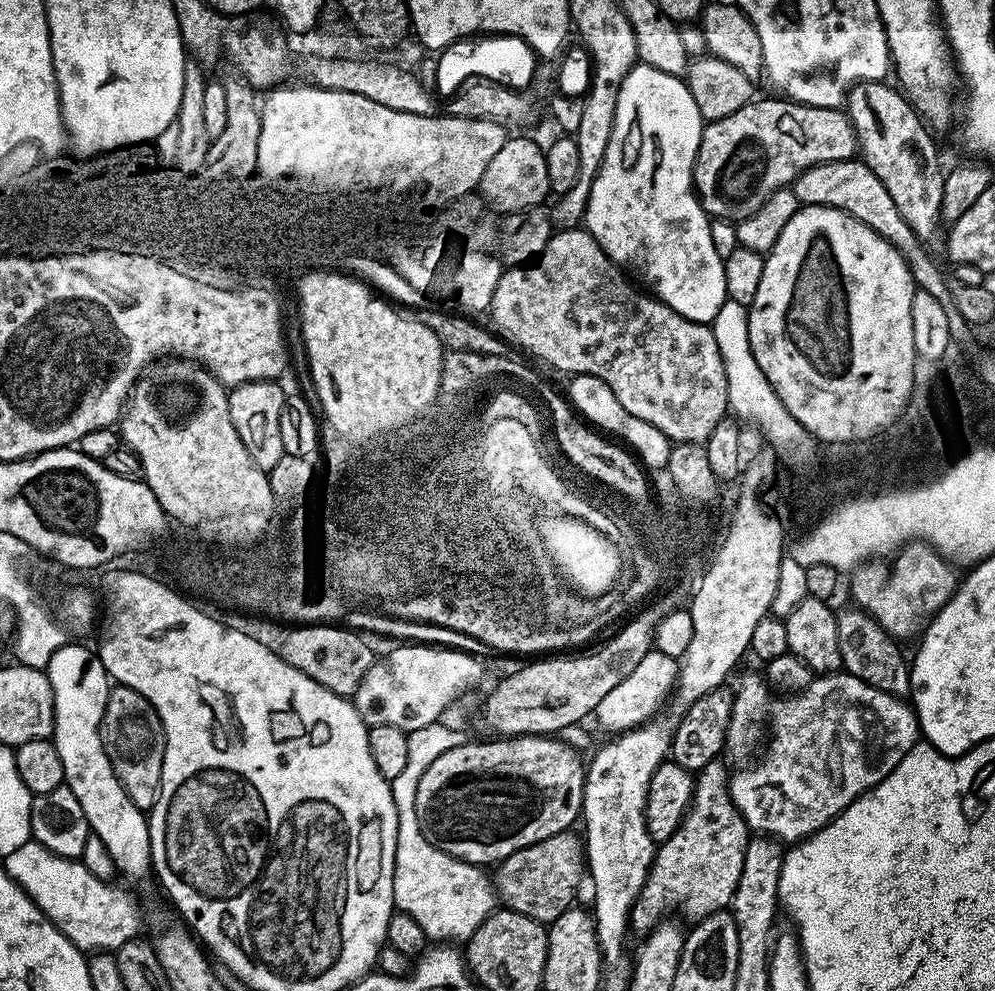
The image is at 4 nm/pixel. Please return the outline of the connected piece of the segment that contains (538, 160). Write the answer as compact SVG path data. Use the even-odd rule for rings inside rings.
M528 134L509 135L502 150L494 154L490 166L486 166L486 174L482 174L480 179L479 191L483 199L500 214L532 208L536 204L545 203L549 199L547 196L550 196L544 148L524 135Z

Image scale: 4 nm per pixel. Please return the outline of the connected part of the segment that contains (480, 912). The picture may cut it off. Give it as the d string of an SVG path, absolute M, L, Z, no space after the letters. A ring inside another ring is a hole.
M444 722L430 726L422 726L422 730L408 733L410 755L406 757L406 766L398 778L390 781L392 797L398 814L398 842L396 843L396 861L394 862L394 905L399 911L410 914L422 926L432 942L467 942L474 930L482 926L482 922L491 912L497 911L498 897L493 881L483 867L478 864L467 864L465 860L454 858L438 846L426 842L426 834L422 834L422 826L416 813L418 782L426 770L430 770L430 762L446 750L454 750L465 743L466 736L447 728Z

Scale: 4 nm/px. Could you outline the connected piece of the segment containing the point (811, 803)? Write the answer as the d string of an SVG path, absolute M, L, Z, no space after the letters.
M841 670L831 674L820 674L812 679L810 686L806 690L789 695L783 702L774 702L772 706L776 708L776 730L778 730L778 744L772 748L770 756L766 758L764 766L760 766L756 770L756 774L748 772L748 708L756 708L756 698L760 698L764 704L770 698L776 697L777 693L768 687L763 675L759 671L744 672L740 676L740 681L736 684L736 692L732 696L732 713L730 714L730 722L728 723L728 733L724 739L723 755L728 756L727 763L730 765L730 775L728 777L728 788L731 790L731 800L734 802L737 810L742 814L749 829L753 833L771 836L781 842L799 842L807 840L809 836L813 836L819 828L825 828L842 810L849 808L856 799L869 788L873 788L878 782L885 780L887 776L894 770L894 766L898 766L898 762L902 762L902 758L918 743L920 736L920 724L916 721L916 714L911 703L905 702L899 696L891 696L882 690L878 690L874 686L870 686L866 682L862 682L858 678L849 676L847 672Z

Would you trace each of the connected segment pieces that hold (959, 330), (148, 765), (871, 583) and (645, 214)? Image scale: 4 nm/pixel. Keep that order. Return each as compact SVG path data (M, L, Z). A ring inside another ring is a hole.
M863 159L831 160L814 164L797 176L790 187L792 193L800 199L801 205L821 204L827 208L837 208L853 216L855 220L861 220L866 226L870 226L870 230L886 238L904 255L912 279L923 291L934 294L934 298L942 306L950 325L953 341L957 345L971 342L973 325L969 324L966 318L962 318L962 314L958 312L958 306L954 304L954 298L950 294L949 277L944 277L944 272L936 265L935 258L924 249L927 247L916 237L914 230L906 226L906 218L902 218L898 206L894 206L894 198L890 198L886 186L878 182L878 174L874 174L874 170L870 170Z
M123 686L109 687L104 717L100 723L100 737L110 758L110 766L130 802L141 810L150 810L156 805L162 782L164 761L164 728L155 710L142 694Z
M909 542L899 549L887 560L884 558L873 558L860 565L851 573L852 596L855 607L864 609L869 616L875 618L889 636L897 642L904 640L915 641L928 627L929 620L940 611L941 606L950 599L958 587L958 575L951 563L945 560L935 548L923 542Z
M637 63L618 90L610 146L606 146L606 158L602 158L602 166L592 183L582 224L613 262L629 273L637 272L649 284L647 287L657 300L688 320L711 325L726 305L728 291L724 262L710 238L710 217L692 186L692 167L705 123L694 94L690 94L681 77L662 74L654 66Z

